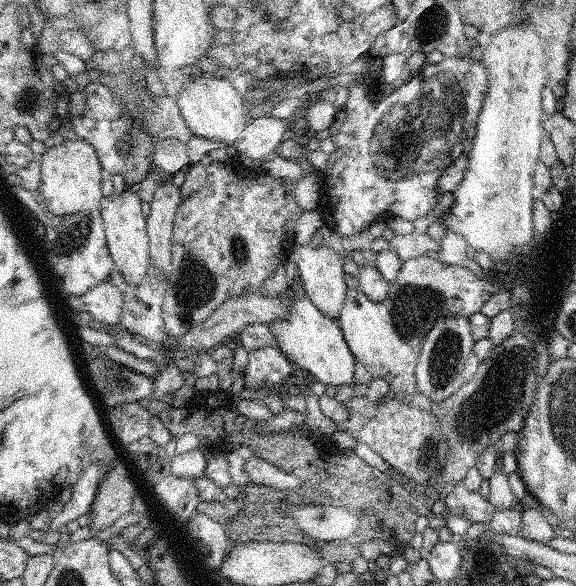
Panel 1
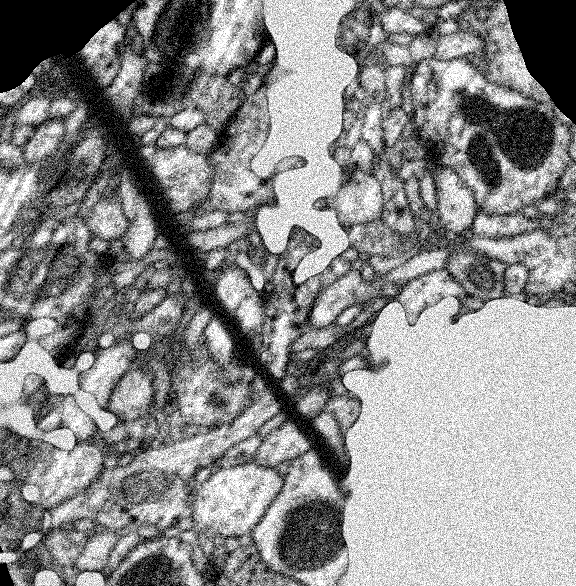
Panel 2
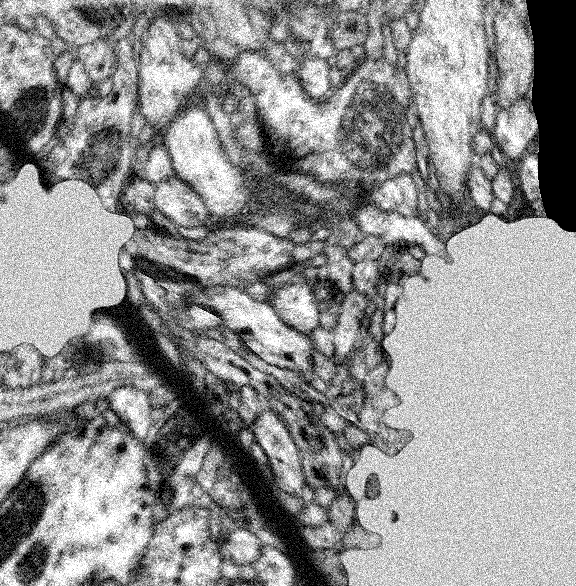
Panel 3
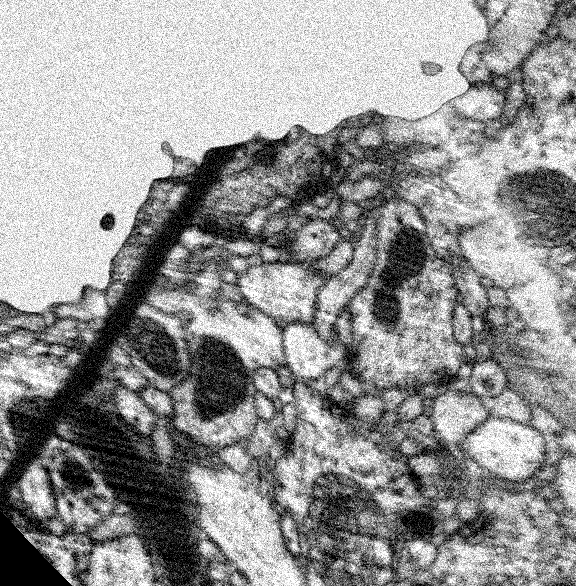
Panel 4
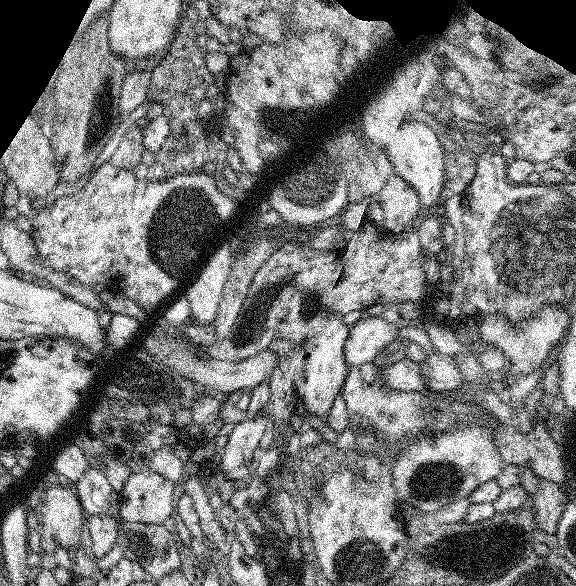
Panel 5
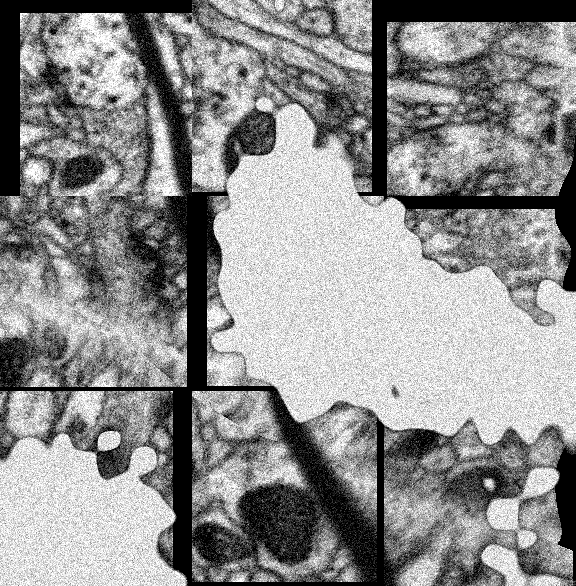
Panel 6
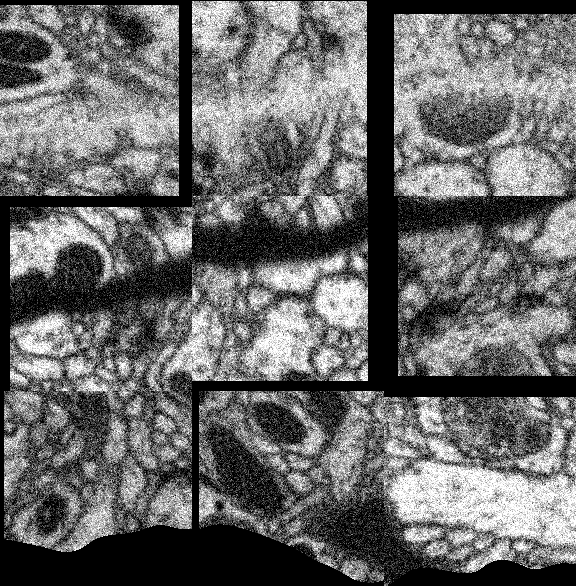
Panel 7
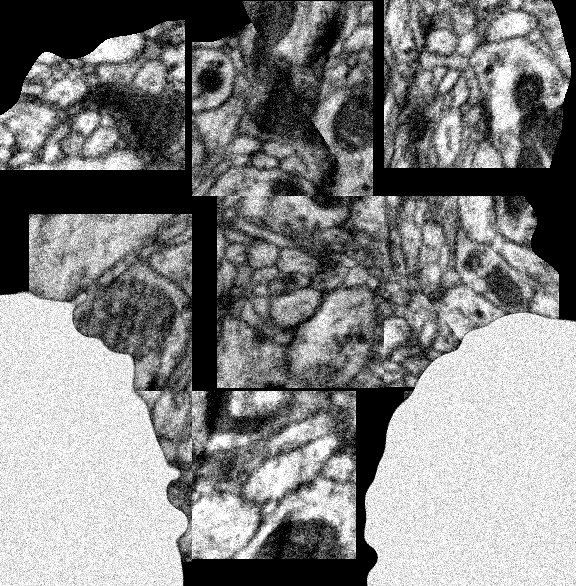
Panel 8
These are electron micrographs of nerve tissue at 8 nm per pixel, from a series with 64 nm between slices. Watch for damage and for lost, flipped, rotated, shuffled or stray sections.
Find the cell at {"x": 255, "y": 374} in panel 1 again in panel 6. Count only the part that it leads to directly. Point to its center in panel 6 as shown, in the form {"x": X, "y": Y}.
{"x": 212, "y": 318}

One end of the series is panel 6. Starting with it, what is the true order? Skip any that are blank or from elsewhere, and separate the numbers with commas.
6, 4, 1, 7, 5, 8, 3, 2

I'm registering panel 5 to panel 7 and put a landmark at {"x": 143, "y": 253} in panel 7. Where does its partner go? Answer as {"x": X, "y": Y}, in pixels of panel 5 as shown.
{"x": 145, "y": 547}

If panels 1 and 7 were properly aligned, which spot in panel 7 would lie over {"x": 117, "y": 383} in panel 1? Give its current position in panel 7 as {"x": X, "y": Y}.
{"x": 279, "y": 145}

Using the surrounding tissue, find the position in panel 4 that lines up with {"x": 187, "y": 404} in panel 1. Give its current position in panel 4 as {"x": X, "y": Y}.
{"x": 331, "y": 152}

